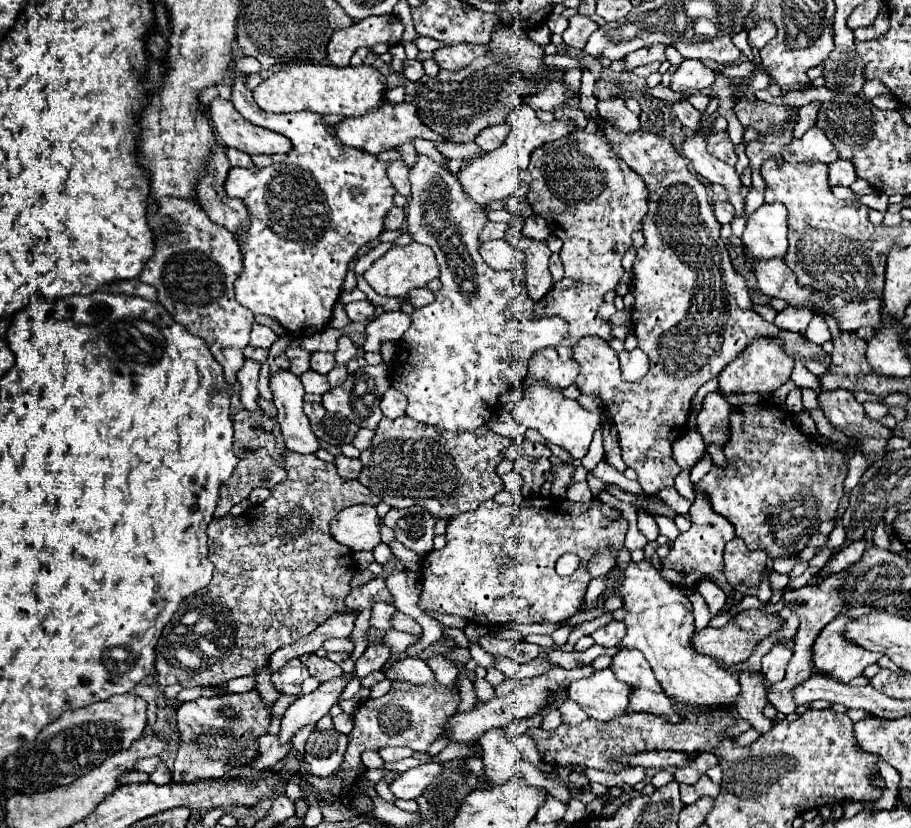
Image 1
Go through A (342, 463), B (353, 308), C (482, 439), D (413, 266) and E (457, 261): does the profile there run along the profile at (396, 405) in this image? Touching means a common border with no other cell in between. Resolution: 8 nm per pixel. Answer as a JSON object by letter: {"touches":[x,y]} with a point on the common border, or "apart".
{"A":"apart","B":"apart","C":{"touches":[395,418]},"D":"apart","E":{"touches":[403,395]}}

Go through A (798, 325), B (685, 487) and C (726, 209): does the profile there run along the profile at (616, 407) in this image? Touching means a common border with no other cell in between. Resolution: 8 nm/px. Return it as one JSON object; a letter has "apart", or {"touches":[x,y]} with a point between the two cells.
{"A":{"touches":[787,330]},"B":{"touches":[675,476]},"C":{"touches":[713,213]}}

